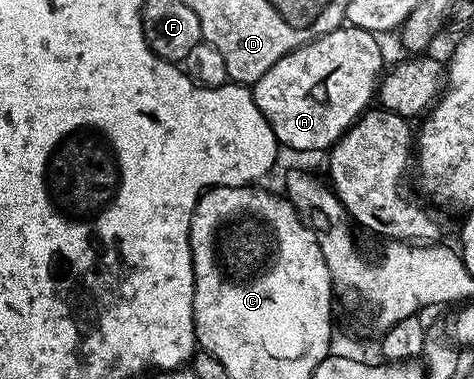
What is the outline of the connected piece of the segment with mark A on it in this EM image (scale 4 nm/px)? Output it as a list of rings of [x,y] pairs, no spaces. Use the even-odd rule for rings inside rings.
[[[334,29],[280,59],[264,76],[254,82],[254,102],[256,107],[260,107],[264,119],[268,119],[279,146],[286,148],[287,145],[288,148],[299,149],[302,153],[314,153],[317,149],[326,151],[349,132],[351,125],[371,108],[384,73],[382,49],[378,46],[378,41],[375,34],[363,29]]]

